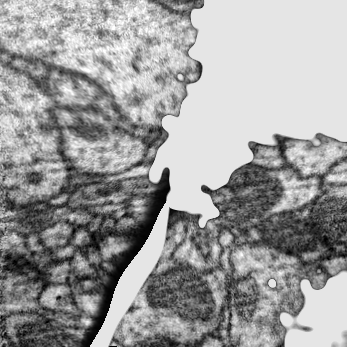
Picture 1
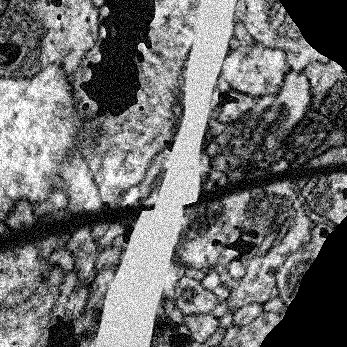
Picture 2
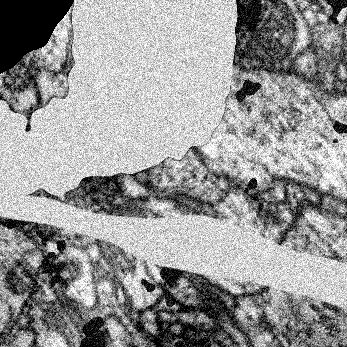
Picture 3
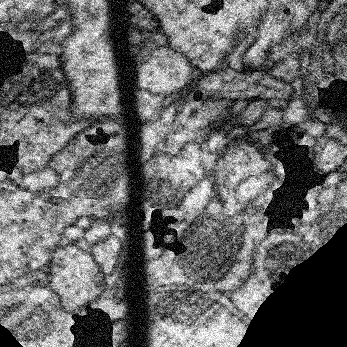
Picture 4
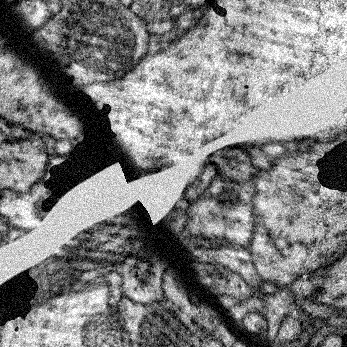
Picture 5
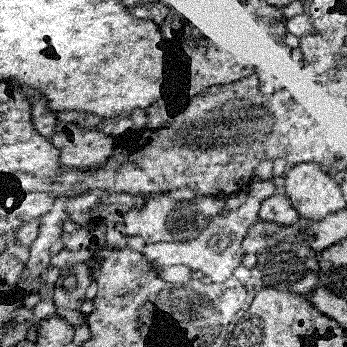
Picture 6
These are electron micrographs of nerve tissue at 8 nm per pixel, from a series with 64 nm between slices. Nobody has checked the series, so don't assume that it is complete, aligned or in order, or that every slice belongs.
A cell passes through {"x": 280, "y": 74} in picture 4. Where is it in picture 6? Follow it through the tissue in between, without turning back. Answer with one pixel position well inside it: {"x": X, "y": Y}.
{"x": 28, "y": 234}

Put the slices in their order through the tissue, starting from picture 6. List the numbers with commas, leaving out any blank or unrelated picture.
6, 4, 2, 5, 1, 3

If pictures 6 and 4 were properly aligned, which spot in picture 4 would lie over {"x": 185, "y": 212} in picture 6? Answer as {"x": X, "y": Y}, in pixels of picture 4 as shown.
{"x": 150, "y": 187}

